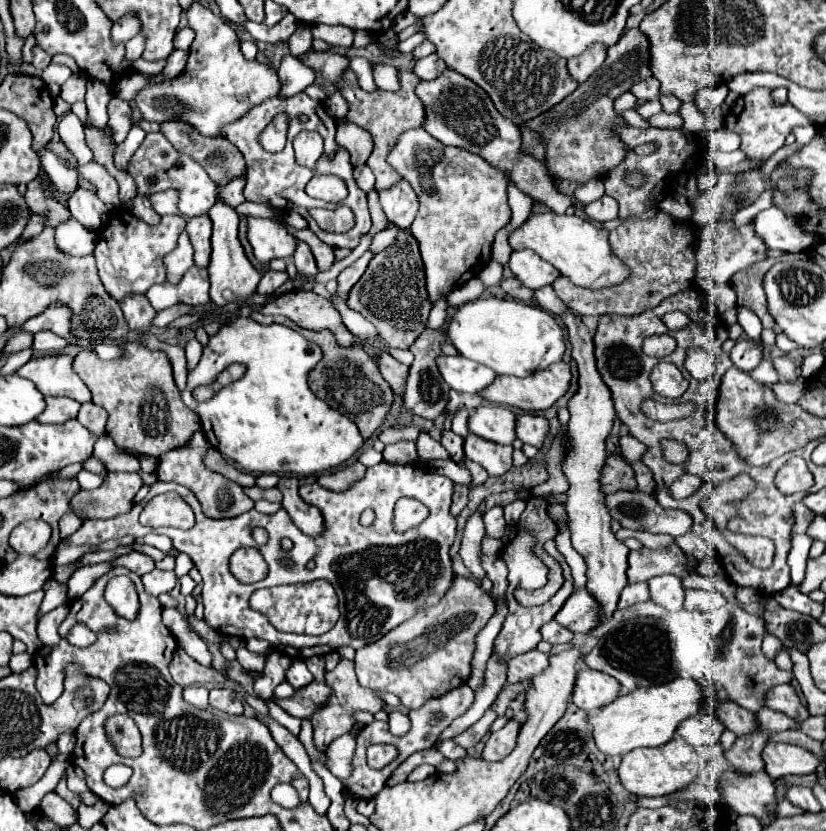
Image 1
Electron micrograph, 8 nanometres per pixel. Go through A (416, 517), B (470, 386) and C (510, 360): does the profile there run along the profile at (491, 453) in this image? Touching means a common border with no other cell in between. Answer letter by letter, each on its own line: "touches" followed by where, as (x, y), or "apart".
A: apart
B: apart
C: apart

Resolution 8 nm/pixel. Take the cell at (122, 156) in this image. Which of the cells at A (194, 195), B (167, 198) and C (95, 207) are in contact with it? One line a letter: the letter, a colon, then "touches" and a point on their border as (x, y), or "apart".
A: touches (135, 151)
B: apart
C: apart

